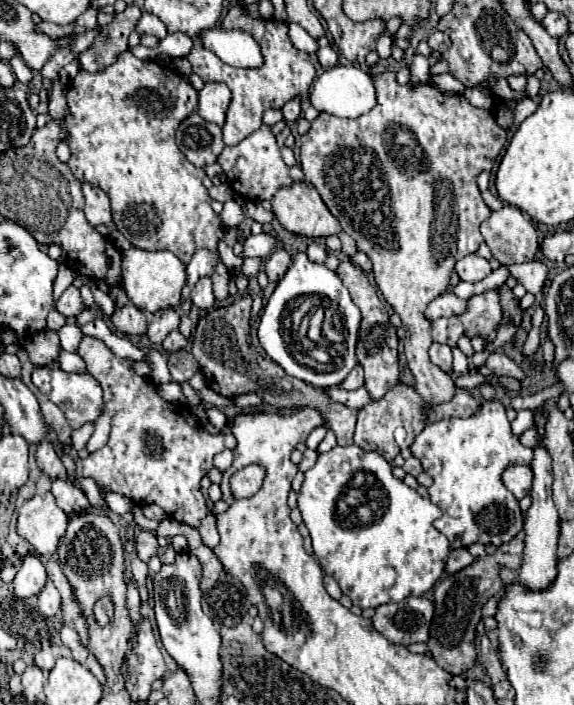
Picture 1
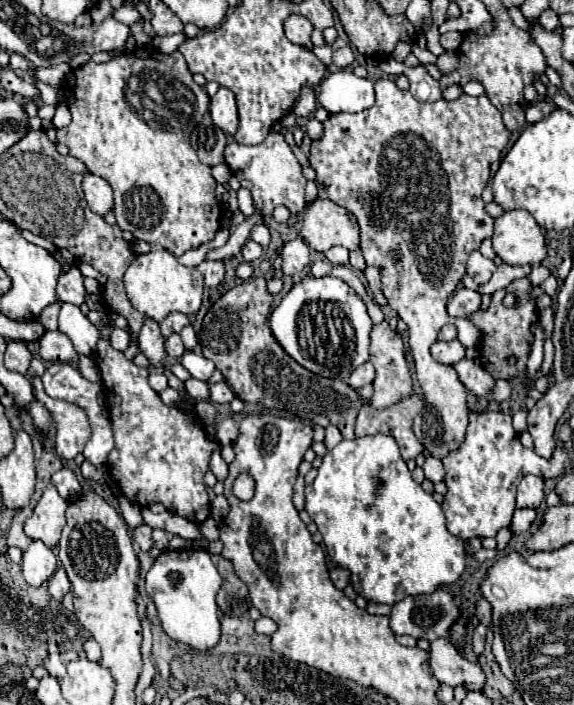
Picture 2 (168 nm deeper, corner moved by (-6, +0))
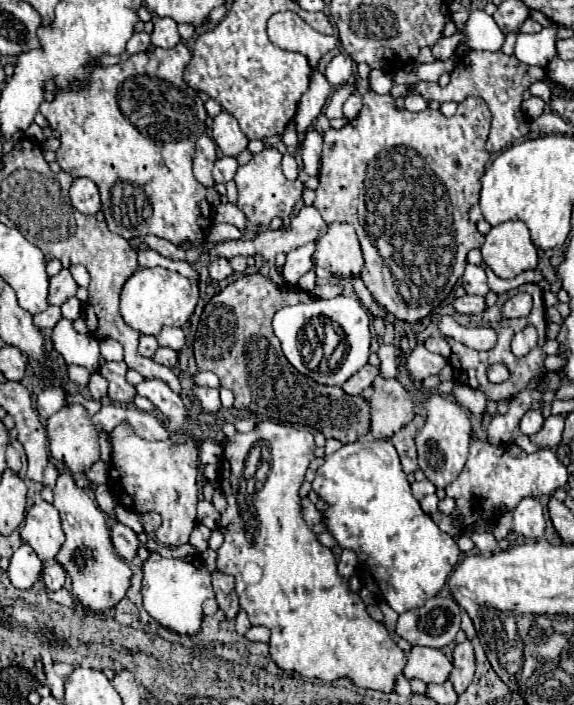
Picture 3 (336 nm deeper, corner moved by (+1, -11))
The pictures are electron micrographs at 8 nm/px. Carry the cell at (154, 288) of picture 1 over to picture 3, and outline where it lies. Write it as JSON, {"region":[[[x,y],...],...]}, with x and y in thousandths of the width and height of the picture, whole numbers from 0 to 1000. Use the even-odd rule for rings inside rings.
{"region":[[[242,380],[221,400],[211,414],[211,448],[214,454],[246,474],[274,477],[284,462],[315,465],[329,457],[329,448],[338,444],[347,426],[343,400],[294,386],[291,380]]]}

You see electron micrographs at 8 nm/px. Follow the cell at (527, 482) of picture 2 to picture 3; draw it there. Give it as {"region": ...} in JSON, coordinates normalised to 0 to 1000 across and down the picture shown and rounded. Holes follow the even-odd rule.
{"region":[[[911,706],[897,721],[894,749],[915,763],[943,763],[949,757],[949,732],[946,721],[932,706]]]}

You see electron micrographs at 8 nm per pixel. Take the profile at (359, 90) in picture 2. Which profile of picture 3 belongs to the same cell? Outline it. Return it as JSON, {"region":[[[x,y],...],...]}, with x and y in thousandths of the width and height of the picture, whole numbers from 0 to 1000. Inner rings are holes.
{"region":[[[611,133],[608,139],[605,139],[605,145],[598,148],[598,162],[601,162],[601,167],[608,167],[608,170],[615,170],[622,162],[625,162],[625,156],[629,156],[629,136],[625,133]]]}

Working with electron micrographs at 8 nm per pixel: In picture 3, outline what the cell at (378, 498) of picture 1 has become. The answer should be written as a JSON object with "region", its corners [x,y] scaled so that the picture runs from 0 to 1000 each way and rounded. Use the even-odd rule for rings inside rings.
{"region":[[[636,621],[598,630],[552,667],[545,695],[577,715],[563,732],[587,772],[618,780],[625,797],[646,806],[660,845],[692,871],[733,862],[744,848],[761,845],[800,797],[800,777],[793,763],[768,755],[720,706],[709,675],[702,681],[692,638],[678,624]]]}

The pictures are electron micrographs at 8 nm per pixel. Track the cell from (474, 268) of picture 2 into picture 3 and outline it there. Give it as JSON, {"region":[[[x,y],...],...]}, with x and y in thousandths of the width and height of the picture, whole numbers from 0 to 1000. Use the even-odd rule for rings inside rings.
{"region":[[[814,374],[810,389],[807,389],[807,394],[803,394],[803,403],[807,403],[807,409],[814,411],[814,417],[848,420],[848,414],[852,414],[852,406],[848,406],[848,391],[845,391],[845,383],[841,383],[838,377]]]}

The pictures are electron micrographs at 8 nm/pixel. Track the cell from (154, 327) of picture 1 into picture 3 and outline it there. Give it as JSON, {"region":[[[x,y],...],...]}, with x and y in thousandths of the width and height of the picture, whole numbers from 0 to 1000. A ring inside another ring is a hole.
{"region":[[[284,465],[274,477],[277,491],[291,491],[298,496],[315,496],[322,488],[322,471],[315,465]]]}

